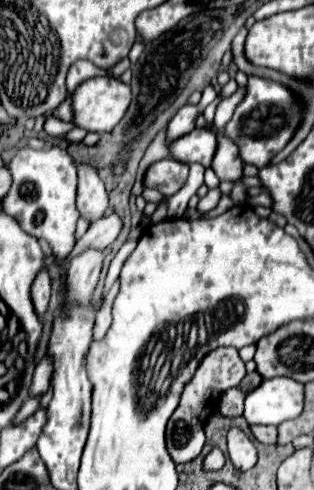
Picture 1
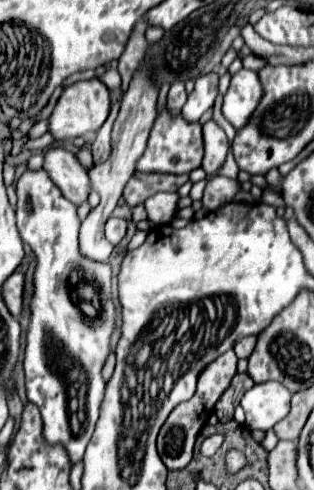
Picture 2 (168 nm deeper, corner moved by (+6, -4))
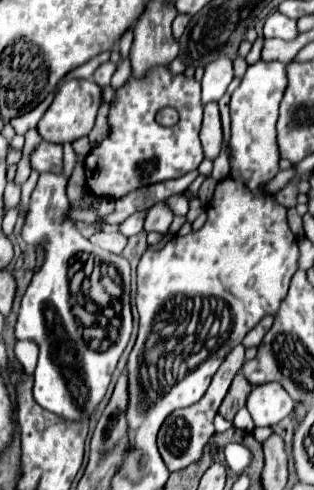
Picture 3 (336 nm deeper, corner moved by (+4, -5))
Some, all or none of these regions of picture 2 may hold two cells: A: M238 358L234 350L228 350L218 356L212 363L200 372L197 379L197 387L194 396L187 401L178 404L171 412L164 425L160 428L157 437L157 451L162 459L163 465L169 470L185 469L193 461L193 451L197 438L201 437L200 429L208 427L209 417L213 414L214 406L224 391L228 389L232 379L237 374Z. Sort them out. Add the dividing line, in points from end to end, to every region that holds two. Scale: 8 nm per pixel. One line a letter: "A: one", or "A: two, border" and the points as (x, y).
A: one

